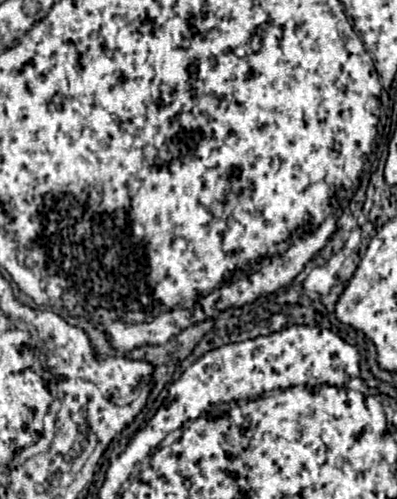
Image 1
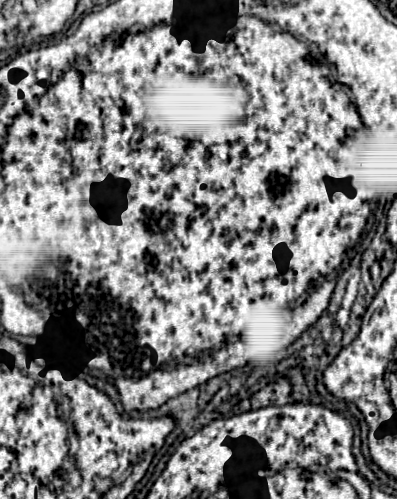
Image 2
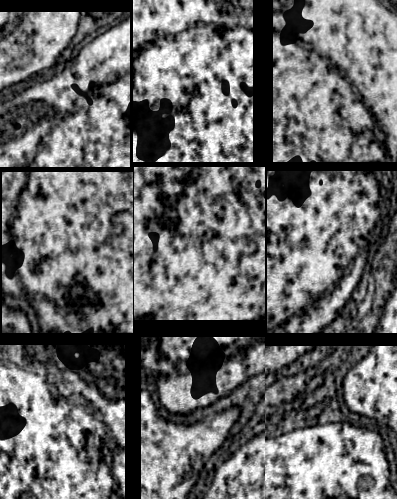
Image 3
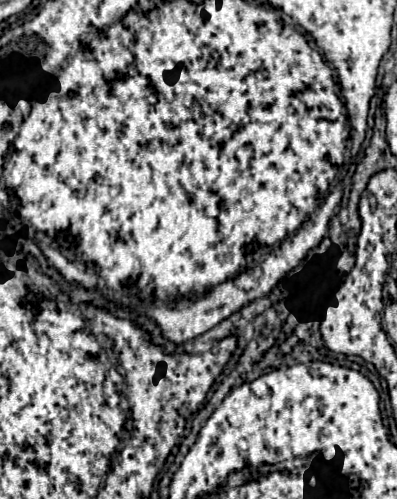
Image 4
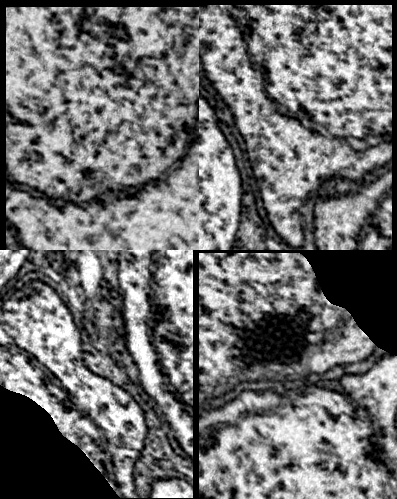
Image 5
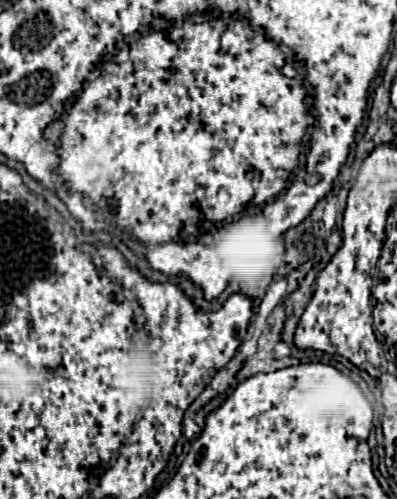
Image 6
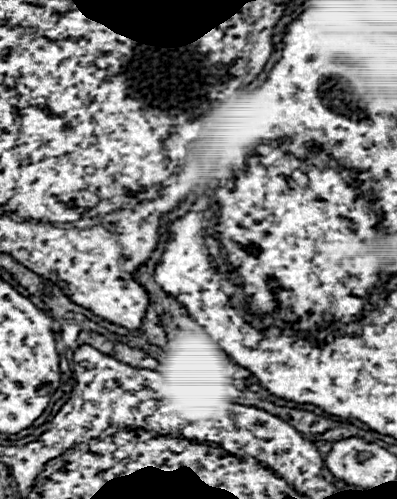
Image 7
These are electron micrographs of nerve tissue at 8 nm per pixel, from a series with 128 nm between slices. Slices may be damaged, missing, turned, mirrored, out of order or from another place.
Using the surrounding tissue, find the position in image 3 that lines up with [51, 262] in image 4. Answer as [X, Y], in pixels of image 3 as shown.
[70, 314]

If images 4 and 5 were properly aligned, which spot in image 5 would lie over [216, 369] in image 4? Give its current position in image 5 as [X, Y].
[274, 192]

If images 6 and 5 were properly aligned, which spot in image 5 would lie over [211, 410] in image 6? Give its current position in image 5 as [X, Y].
[228, 169]

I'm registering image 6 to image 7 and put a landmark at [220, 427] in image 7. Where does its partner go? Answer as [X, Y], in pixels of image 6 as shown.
[370, 211]

